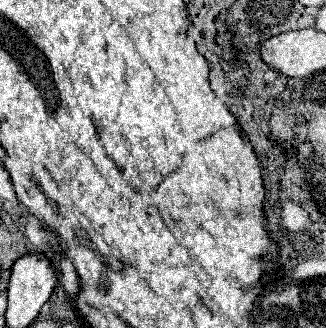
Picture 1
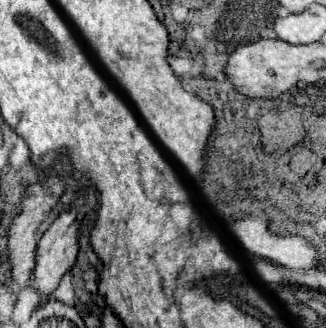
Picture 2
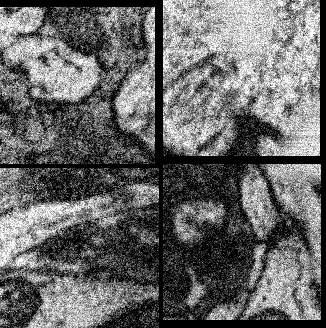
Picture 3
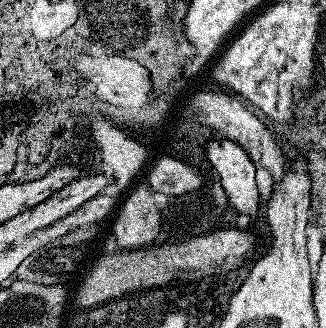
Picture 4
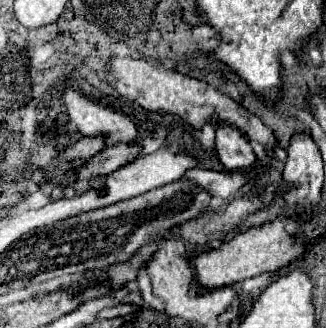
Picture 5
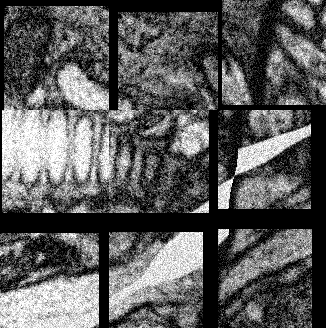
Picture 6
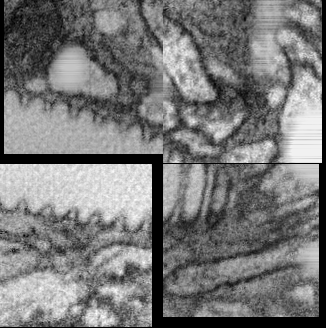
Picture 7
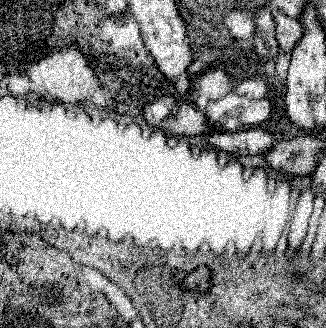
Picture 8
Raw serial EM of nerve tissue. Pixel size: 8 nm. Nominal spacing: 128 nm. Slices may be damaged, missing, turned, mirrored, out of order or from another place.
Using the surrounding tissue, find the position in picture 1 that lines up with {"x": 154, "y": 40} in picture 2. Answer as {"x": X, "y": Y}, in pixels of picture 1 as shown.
{"x": 174, "y": 27}

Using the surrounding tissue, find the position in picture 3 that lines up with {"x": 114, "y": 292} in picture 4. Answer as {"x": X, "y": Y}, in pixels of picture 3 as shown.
{"x": 136, "y": 311}

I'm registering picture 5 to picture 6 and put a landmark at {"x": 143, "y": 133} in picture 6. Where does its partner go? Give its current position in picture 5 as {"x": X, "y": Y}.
{"x": 145, "y": 153}

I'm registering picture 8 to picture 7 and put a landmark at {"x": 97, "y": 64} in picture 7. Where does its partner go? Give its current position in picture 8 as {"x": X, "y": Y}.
{"x": 94, "y": 75}

